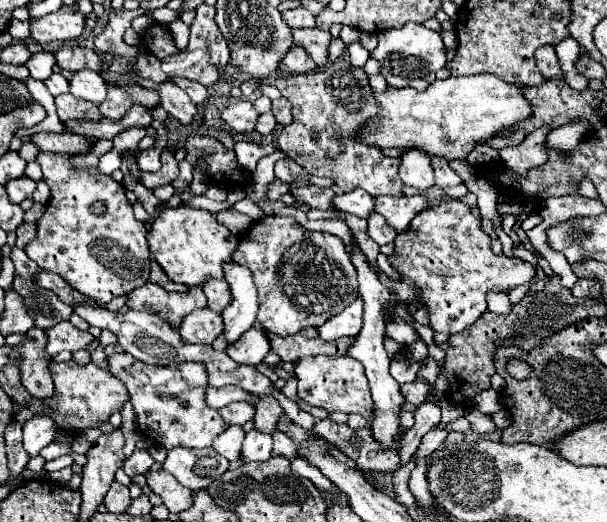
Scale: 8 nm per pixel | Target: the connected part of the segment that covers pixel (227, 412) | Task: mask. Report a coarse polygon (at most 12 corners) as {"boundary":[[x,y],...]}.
{"boundary":[[230,403],[220,409],[228,425],[244,425],[254,419],[256,407]]}

